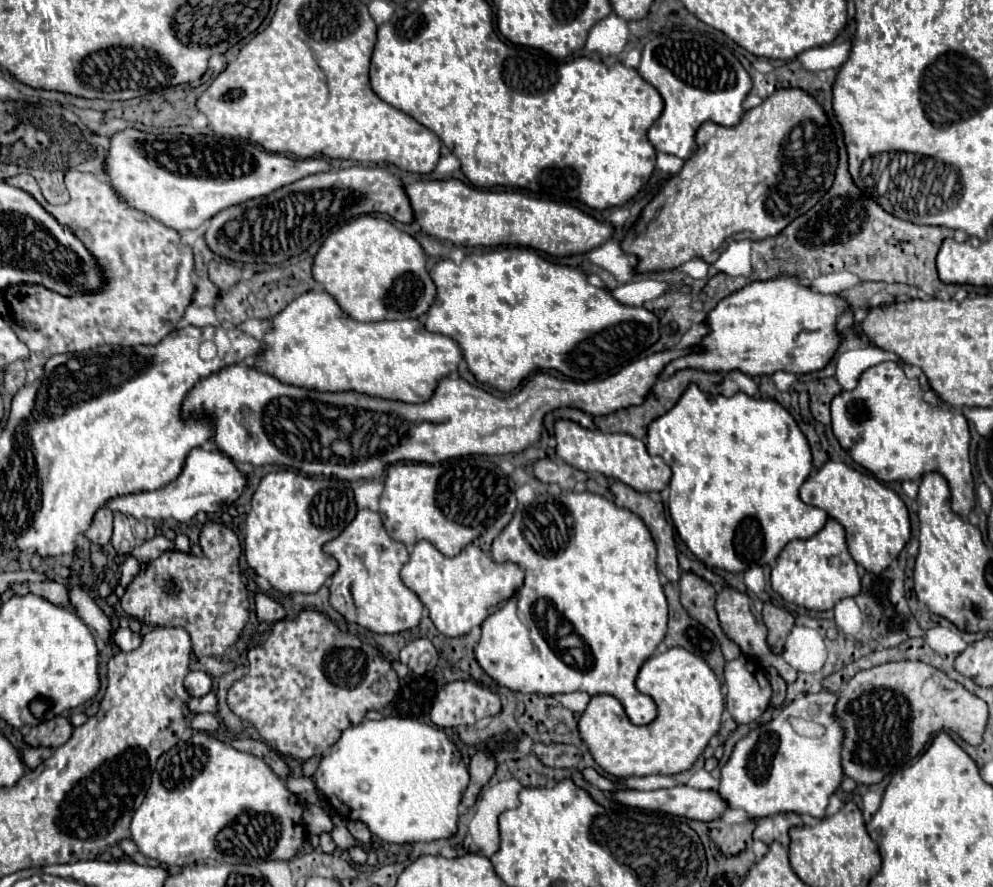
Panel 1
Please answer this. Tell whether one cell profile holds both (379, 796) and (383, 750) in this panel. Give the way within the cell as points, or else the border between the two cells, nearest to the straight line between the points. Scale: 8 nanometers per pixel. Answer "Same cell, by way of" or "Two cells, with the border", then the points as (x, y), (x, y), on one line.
Same cell, by way of (384, 773)

